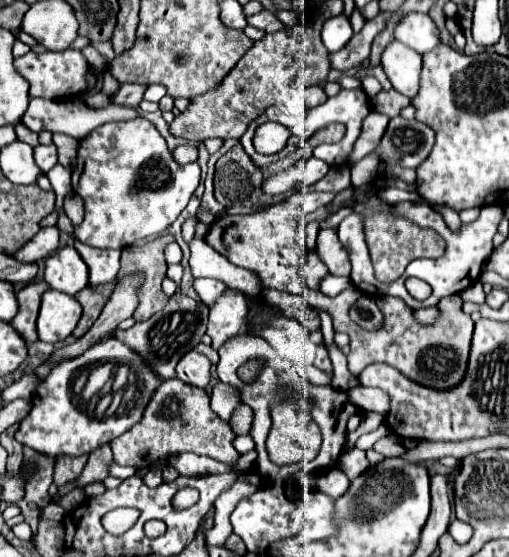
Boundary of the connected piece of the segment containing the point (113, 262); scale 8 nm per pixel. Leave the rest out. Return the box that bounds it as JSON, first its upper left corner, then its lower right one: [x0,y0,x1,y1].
[75,242,121,284]

